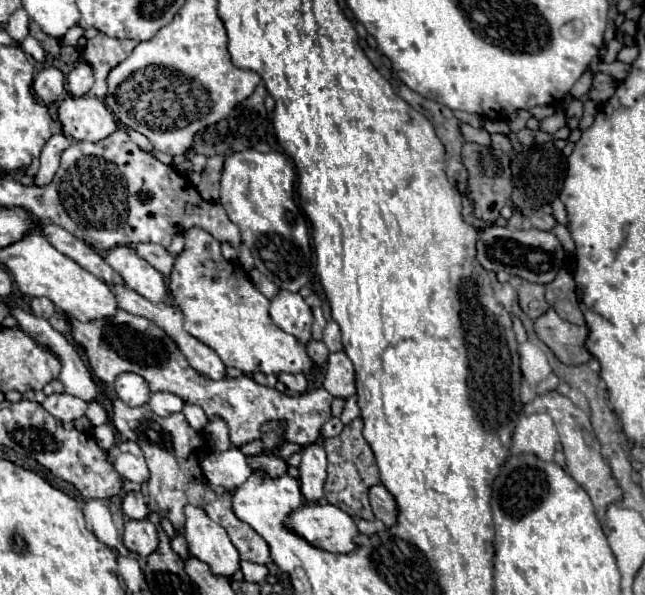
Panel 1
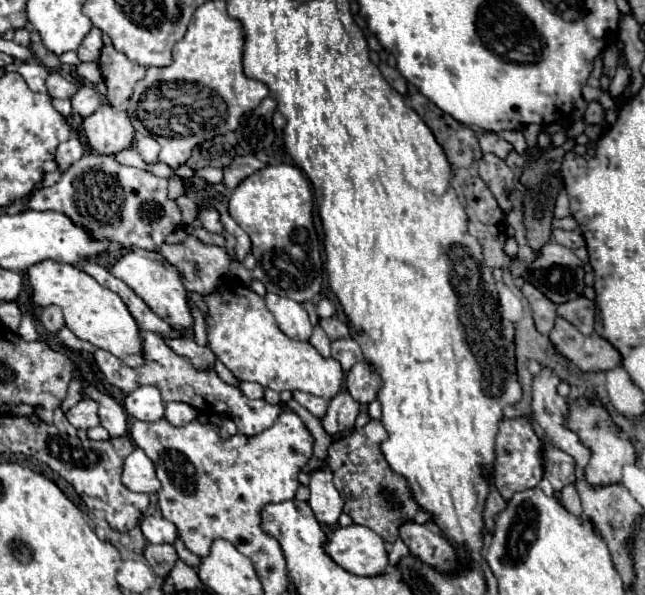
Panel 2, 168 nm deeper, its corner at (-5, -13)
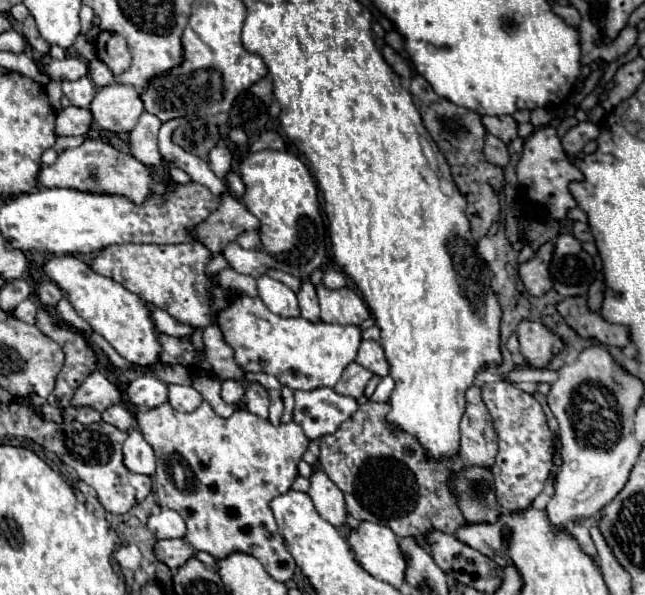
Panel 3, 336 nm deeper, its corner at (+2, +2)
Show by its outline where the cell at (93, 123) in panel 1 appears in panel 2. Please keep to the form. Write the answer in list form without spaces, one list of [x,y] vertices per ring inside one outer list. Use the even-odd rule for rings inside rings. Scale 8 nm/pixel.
[[[108,103],[100,105],[94,115],[82,119],[80,129],[90,149],[100,155],[114,155],[122,149],[128,149],[136,135],[128,113],[116,111]]]

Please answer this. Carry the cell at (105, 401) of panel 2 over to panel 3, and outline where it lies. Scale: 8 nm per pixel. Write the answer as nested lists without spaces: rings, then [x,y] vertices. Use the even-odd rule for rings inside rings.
[[[115,404],[115,406],[111,406],[111,408],[107,408],[103,412],[103,422],[113,424],[113,426],[117,426],[121,430],[127,430],[133,424],[133,414],[125,406]]]

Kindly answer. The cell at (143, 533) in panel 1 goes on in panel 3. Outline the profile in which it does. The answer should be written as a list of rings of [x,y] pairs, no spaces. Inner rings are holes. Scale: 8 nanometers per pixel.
[[[179,538],[179,540],[157,540],[153,552],[155,552],[159,562],[167,564],[171,570],[177,570],[181,564],[185,564],[195,554],[195,548],[191,548],[191,544],[187,544],[183,538]]]

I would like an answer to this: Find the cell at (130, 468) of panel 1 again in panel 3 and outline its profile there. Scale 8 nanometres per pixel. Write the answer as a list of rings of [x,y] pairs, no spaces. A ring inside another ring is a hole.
[[[129,430],[129,438],[123,444],[123,462],[127,470],[135,474],[155,474],[153,448],[147,444],[139,430]]]

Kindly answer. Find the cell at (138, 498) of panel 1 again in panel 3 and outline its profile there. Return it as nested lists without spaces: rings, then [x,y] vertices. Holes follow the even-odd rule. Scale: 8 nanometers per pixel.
[[[161,508],[157,514],[151,514],[147,520],[147,528],[157,538],[183,538],[187,532],[185,520],[169,508]]]

